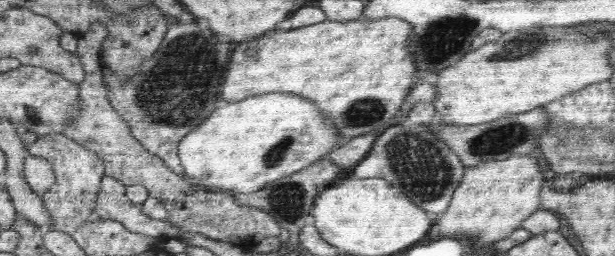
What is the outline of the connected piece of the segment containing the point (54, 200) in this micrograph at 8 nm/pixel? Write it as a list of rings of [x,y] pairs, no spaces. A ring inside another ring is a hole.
[[[48,133],[37,137],[37,140],[26,147],[30,156],[44,158],[52,162],[55,183],[42,196],[44,208],[52,216],[54,229],[72,235],[76,229],[86,223],[90,214],[94,214],[97,193],[102,179],[106,175],[106,168],[97,153],[82,147],[68,136],[60,133]]]

